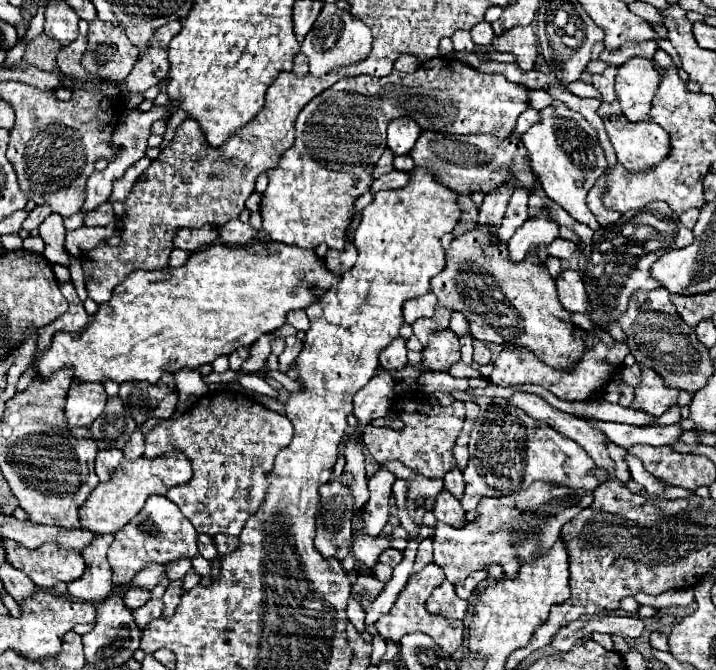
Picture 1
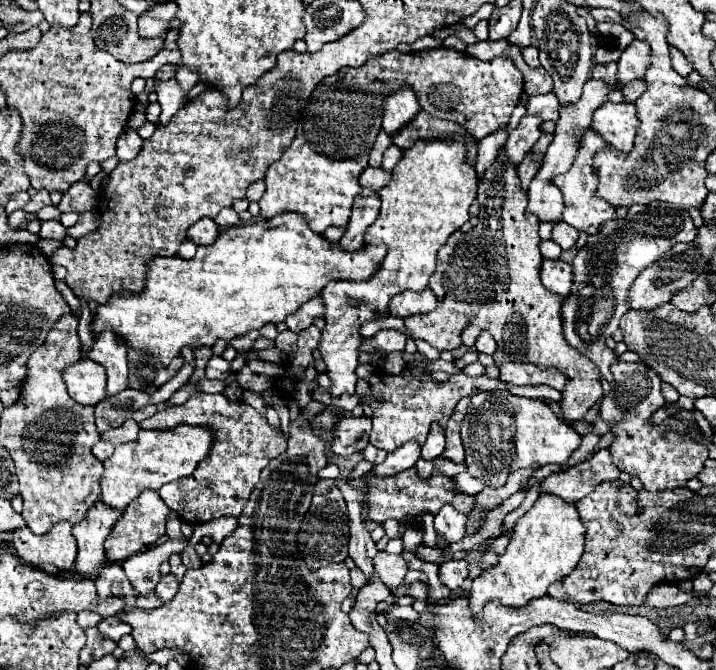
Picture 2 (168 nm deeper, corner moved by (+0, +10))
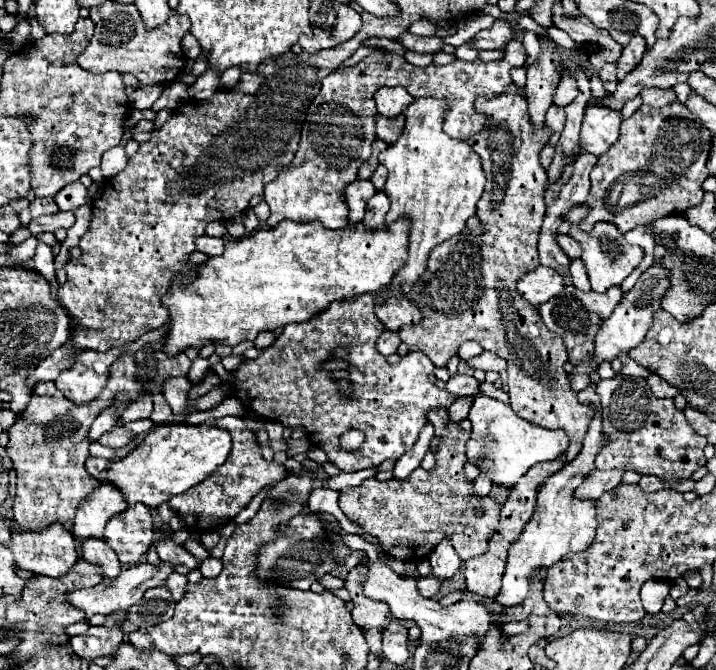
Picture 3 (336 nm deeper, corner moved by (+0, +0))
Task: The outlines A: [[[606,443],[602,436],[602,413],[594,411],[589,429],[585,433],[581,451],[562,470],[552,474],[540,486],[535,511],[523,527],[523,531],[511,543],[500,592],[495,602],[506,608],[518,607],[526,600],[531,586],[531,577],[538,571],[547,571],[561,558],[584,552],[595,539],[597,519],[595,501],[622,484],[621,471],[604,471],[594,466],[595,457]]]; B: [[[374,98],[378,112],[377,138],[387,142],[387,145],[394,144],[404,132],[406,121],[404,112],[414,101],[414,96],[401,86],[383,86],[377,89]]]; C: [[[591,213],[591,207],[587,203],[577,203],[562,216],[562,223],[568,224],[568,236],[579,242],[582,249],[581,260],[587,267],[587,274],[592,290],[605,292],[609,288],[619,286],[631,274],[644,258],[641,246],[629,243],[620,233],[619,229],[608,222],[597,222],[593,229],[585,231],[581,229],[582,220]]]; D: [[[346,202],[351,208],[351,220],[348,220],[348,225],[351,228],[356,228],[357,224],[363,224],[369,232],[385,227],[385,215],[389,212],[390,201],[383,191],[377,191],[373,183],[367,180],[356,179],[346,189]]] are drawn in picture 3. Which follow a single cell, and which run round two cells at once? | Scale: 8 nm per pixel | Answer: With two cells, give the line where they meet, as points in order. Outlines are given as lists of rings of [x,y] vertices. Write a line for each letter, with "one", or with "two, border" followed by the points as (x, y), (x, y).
A: two, border (595, 469), (582, 480), (573, 493), (580, 499), (594, 501)
B: two, border (378, 115), (386, 117), (403, 115)
C: one
D: two, border (378, 191), (366, 203), (360, 223)

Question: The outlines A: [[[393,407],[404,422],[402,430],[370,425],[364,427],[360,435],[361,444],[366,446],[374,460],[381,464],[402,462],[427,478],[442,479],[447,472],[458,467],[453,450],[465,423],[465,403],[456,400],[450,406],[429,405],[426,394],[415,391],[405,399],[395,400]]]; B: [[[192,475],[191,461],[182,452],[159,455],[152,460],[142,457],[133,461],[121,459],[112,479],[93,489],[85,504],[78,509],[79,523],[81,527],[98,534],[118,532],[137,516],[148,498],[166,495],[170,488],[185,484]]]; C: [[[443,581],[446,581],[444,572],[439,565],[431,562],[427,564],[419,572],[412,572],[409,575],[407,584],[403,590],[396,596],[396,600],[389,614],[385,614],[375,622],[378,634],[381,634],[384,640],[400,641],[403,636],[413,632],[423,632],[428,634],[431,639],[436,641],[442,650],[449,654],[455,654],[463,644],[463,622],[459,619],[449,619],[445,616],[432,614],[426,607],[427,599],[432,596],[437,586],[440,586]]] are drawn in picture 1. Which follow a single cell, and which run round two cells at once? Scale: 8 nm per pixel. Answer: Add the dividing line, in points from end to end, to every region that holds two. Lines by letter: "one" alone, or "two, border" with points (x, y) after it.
A: one
B: one
C: one

